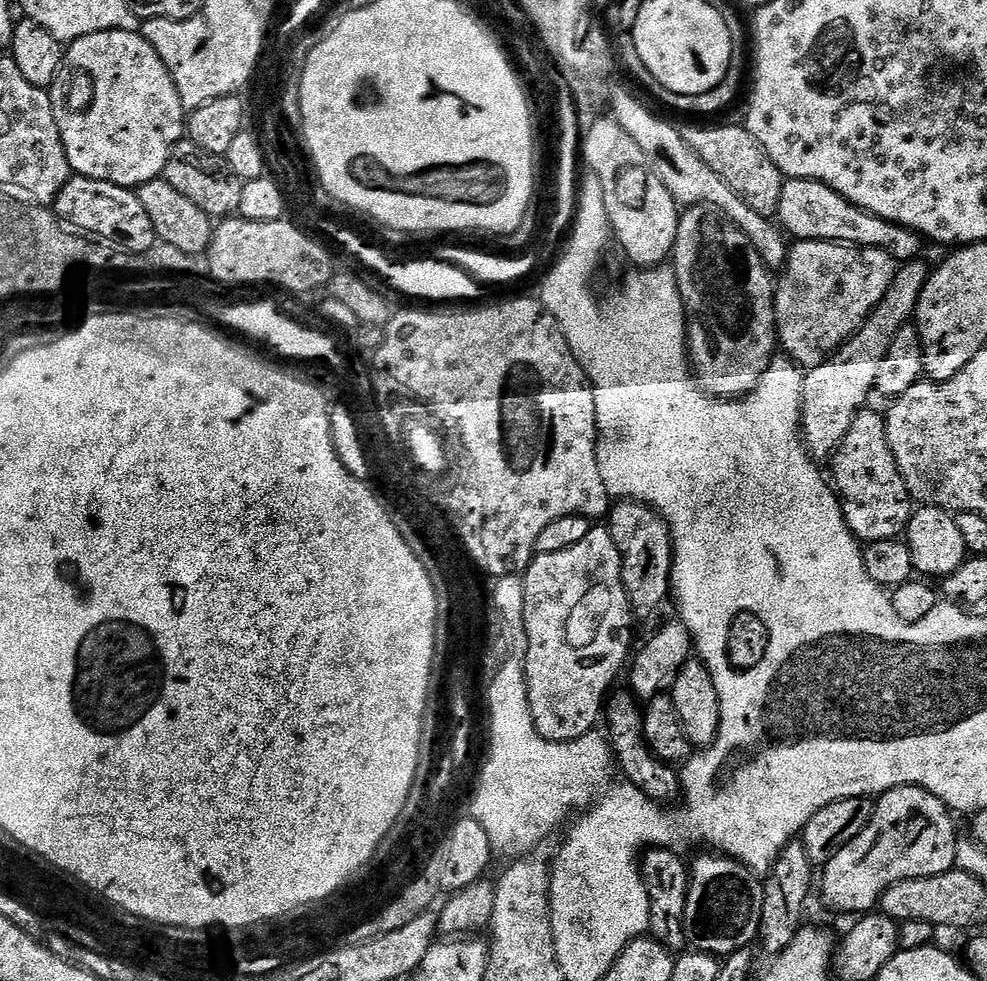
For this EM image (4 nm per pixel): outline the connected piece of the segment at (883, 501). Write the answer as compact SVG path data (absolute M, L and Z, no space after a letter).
M865 406L856 413L846 436L831 457L831 464L831 479L843 501L844 520L858 540L872 543L895 539L907 529L914 504L890 450L886 420L881 413L879 416L872 406Z

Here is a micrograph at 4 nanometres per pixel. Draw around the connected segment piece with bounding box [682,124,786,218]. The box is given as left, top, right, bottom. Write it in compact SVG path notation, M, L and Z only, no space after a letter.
M688 124L683 125L682 131L684 140L696 151L698 158L711 175L722 178L728 189L735 192L741 200L747 202L758 215L769 218L776 216L778 202L782 198L782 186L786 177L778 170L778 166L774 164L770 154L766 154L764 147L754 138L754 134L748 132L747 127L740 125L739 128L736 124L716 124L713 128L703 128L700 124Z

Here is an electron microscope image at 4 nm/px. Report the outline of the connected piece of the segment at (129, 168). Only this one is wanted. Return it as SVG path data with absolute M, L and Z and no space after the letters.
M114 30L113 32L99 32L83 36L77 40L71 41L67 45L66 55L62 65L62 81L64 80L64 101L56 104L56 121L58 130L62 134L64 149L68 155L68 161L72 167L73 173L77 176L85 176L91 180L105 180L111 184L117 184L123 188L133 190L139 189L141 184L151 180L159 180L164 175L164 168L168 165L168 159L176 145L181 143L186 136L186 109L180 100L180 95L176 89L176 83L168 67L162 62L162 58L154 50L152 43L144 37L139 31L123 32Z

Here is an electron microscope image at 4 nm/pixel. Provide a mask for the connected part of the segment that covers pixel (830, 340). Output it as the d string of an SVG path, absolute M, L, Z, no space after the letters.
M799 240L795 241L792 248L789 247L786 252L786 259L782 265L782 271L778 276L778 283L774 288L774 303L776 306L776 335L778 337L779 347L784 347L789 357L797 365L800 366L815 366L825 359L830 353L834 352L858 327L858 322L863 322L868 319L868 315L876 309L882 298L888 292L888 288L892 285L892 280L895 278L898 271L897 261L892 259L892 253L886 248L864 248L854 244L846 244L835 240Z

